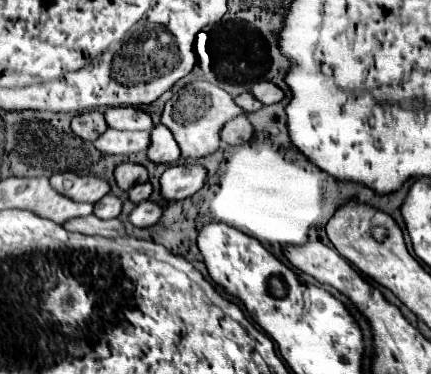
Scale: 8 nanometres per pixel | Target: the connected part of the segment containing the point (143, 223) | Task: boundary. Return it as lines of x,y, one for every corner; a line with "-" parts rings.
141,202
133,208
133,212
129,214
129,222
133,226
139,226
139,228
149,228
153,226
159,218
161,218
161,208
155,204
155,202

